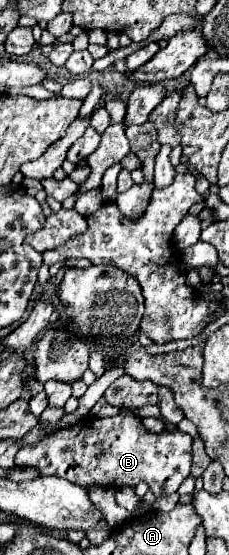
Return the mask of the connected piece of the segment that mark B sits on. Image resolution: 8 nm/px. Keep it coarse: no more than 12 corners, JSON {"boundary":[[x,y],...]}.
{"boundary":[[82,421],[16,453],[78,487],[176,493],[192,437]]}

